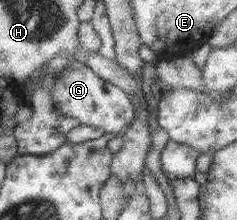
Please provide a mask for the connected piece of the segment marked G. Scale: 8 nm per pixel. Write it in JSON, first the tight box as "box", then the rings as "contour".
{"box":[52,58,136,135],"contour":[[[68,58],[67,63],[64,67],[64,69],[59,73],[62,74],[62,77],[56,78],[56,82],[54,82],[54,88],[52,88],[52,97],[56,99],[56,103],[58,103],[58,107],[55,107],[55,105],[52,105],[54,108],[59,108],[62,113],[64,113],[66,116],[70,116],[72,118],[77,118],[82,125],[90,125],[94,127],[100,127],[100,129],[104,129],[106,133],[118,133],[119,135],[123,135],[127,128],[131,126],[131,124],[134,122],[136,109],[134,107],[134,103],[132,103],[132,97],[130,97],[130,94],[124,90],[124,88],[118,87],[118,84],[114,84],[110,82],[110,80],[102,78],[102,76],[99,76],[97,72],[95,72],[92,68],[89,68],[86,64],[82,62],[78,62],[78,60],[74,60],[73,58]]]}

